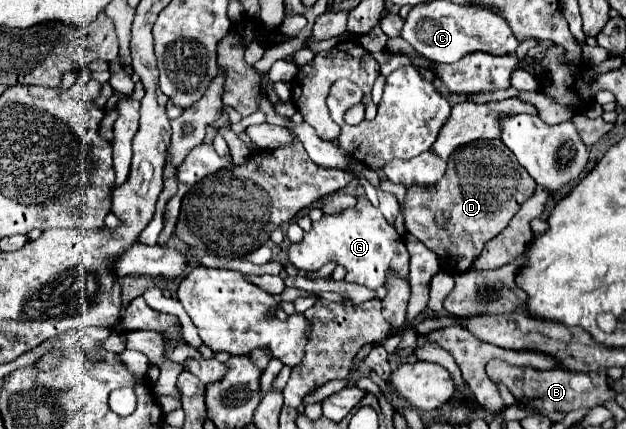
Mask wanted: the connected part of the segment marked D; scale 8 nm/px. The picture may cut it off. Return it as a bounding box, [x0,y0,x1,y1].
[403,140,535,276]

